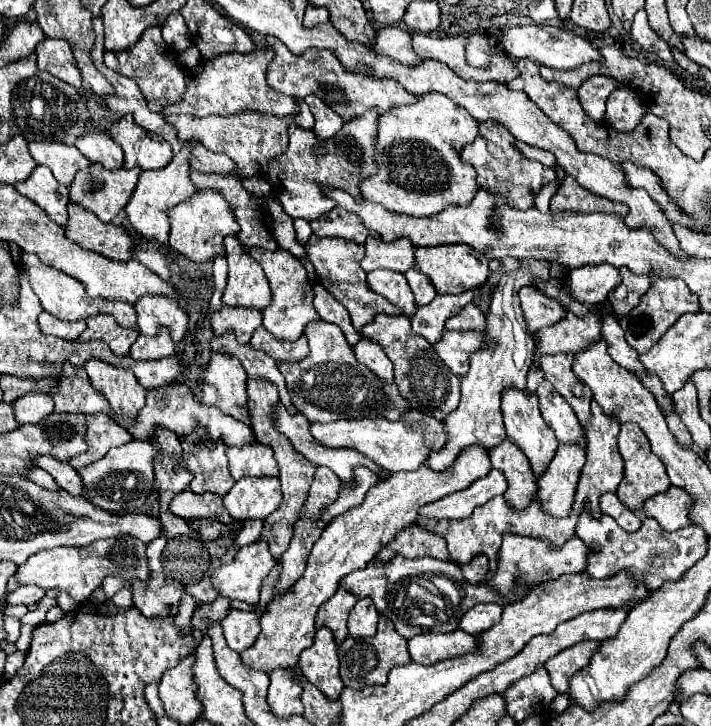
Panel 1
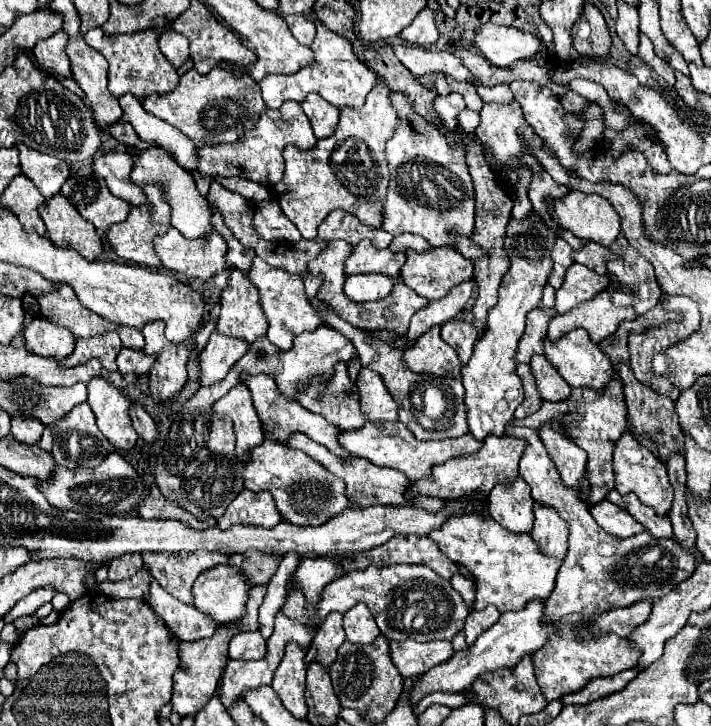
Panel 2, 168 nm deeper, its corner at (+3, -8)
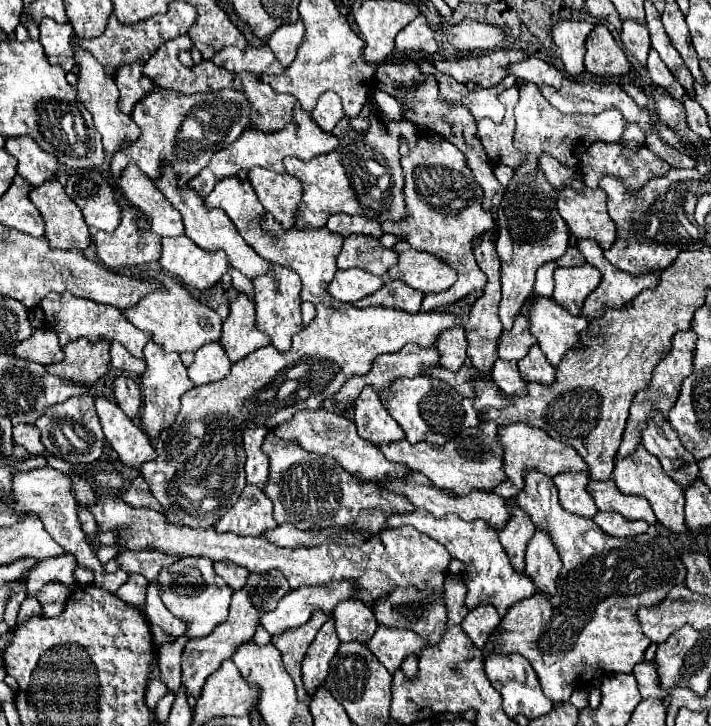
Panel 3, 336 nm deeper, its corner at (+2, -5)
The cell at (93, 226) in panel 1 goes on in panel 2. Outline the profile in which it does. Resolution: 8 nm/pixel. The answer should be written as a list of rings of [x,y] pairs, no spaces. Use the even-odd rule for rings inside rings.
[[[61,193],[49,199],[39,213],[47,227],[47,237],[57,247],[75,249],[87,261],[95,261],[103,253],[103,241],[95,227],[81,219],[75,207]]]

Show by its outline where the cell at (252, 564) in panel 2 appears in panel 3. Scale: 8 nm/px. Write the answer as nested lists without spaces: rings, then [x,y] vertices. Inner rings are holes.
[[[214,562],[214,570],[218,576],[224,578],[224,582],[232,588],[232,590],[240,590],[246,584],[248,578],[248,570],[234,564],[234,562]]]

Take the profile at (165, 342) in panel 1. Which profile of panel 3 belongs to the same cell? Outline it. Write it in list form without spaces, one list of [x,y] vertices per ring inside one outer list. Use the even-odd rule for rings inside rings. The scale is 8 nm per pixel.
[[[112,342],[110,344],[110,364],[118,370],[126,370],[126,372],[134,372],[134,374],[142,374],[146,370],[144,360],[134,358],[126,348],[122,348],[122,344]]]

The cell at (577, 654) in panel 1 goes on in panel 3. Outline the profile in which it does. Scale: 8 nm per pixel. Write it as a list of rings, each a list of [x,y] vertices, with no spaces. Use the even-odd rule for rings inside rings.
[[[532,470],[532,472],[526,474],[526,488],[516,496],[516,502],[518,502],[518,506],[528,514],[528,518],[536,524],[536,528],[538,528],[538,530],[544,530],[544,532],[550,536],[552,544],[558,548],[558,554],[560,554],[560,558],[562,558],[562,570],[560,570],[560,576],[558,576],[558,584],[556,584],[556,594],[554,594],[554,596],[550,596],[550,598],[546,598],[546,596],[532,596],[532,598],[526,598],[526,600],[522,600],[522,602],[514,604],[514,606],[508,610],[508,614],[502,618],[500,630],[498,630],[496,638],[494,638],[494,652],[496,652],[496,654],[514,654],[514,652],[516,652],[516,654],[522,654],[524,658],[528,658],[528,662],[532,662],[532,668],[536,670],[536,674],[538,674],[538,678],[540,678],[542,688],[548,690],[548,696],[546,696],[546,698],[550,698],[552,702],[568,702],[568,700],[570,700],[570,694],[572,694],[576,688],[590,684],[596,676],[610,674],[610,672],[632,672],[632,668],[634,668],[638,662],[644,660],[644,652],[646,652],[646,648],[652,644],[652,640],[646,638],[644,632],[640,630],[638,614],[636,614],[636,612],[638,612],[640,606],[654,608],[654,604],[660,604],[660,602],[668,596],[668,592],[670,592],[672,586],[684,584],[686,568],[684,568],[684,564],[682,564],[682,560],[680,560],[680,554],[674,550],[674,546],[672,546],[672,544],[668,542],[668,538],[664,538],[664,536],[640,534],[640,536],[620,538],[620,540],[618,540],[618,538],[606,536],[606,534],[594,524],[594,520],[582,518],[582,516],[576,516],[576,514],[570,514],[570,512],[564,512],[564,508],[562,508],[560,502],[558,502],[558,490],[554,488],[552,478],[546,476],[546,474],[542,474],[542,472]]]

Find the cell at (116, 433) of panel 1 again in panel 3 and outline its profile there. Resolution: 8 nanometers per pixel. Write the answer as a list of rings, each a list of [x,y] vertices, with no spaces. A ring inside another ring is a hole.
[[[88,394],[86,396],[74,396],[74,398],[66,400],[66,402],[62,402],[62,404],[56,404],[54,408],[48,408],[48,412],[42,414],[36,420],[36,428],[42,434],[42,444],[46,446],[48,454],[54,456],[54,452],[56,452],[56,454],[64,456],[72,464],[90,464],[90,462],[96,462],[100,458],[104,442],[106,442],[104,434],[102,434],[102,426],[100,426],[98,416],[96,416],[94,398],[88,396]],[[60,432],[68,440],[68,448],[70,450],[66,450],[66,442],[60,438]]]

